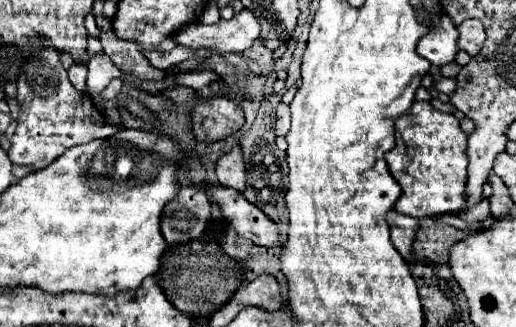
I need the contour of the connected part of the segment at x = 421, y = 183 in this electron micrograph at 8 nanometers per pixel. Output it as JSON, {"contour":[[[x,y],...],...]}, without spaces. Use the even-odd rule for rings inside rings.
{"contour":[[[415,101],[409,115],[403,115],[395,129],[397,141],[387,153],[389,171],[403,191],[395,211],[415,219],[463,211],[467,183],[467,135],[463,133],[459,119],[451,113],[433,109],[429,101]]]}

